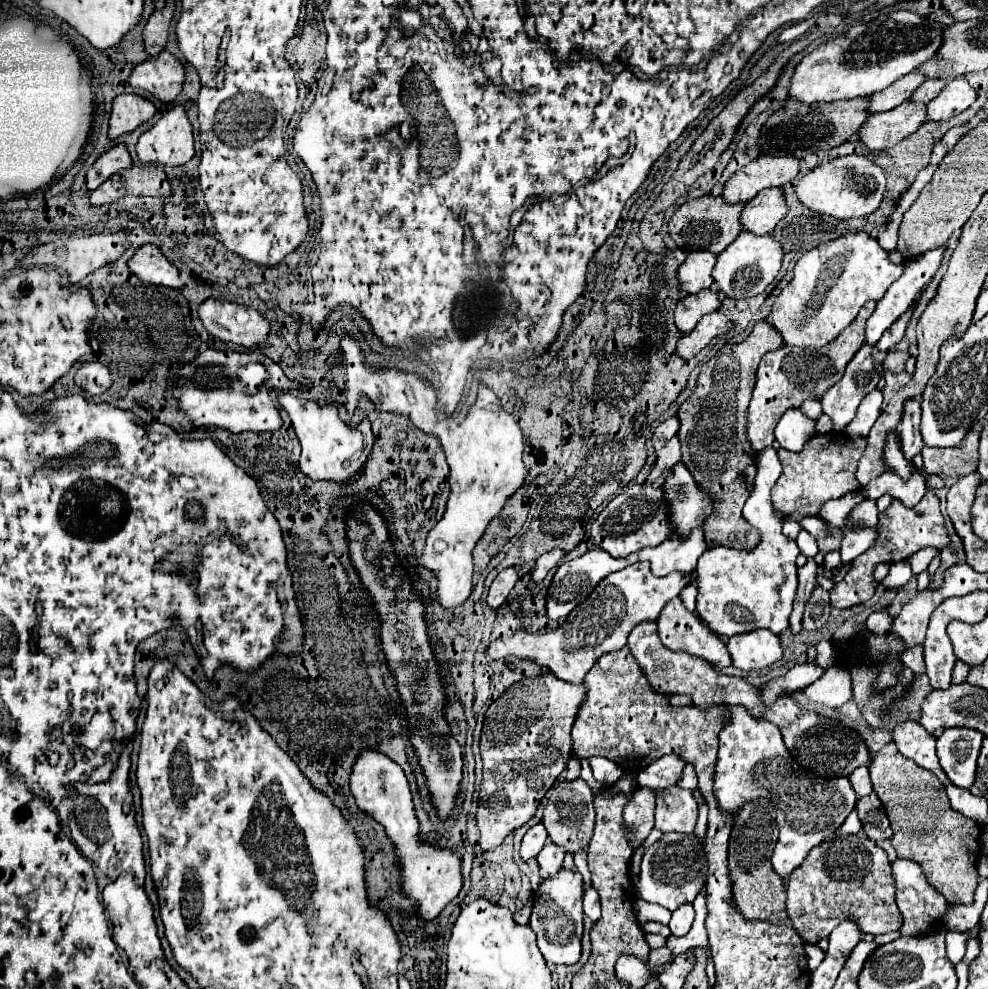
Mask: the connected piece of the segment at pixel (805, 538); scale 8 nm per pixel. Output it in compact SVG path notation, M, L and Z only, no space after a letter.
M800 530L796 542L798 542L800 552L802 552L806 558L814 558L814 556L820 552L820 550L818 550L818 544L816 544L816 538L810 536L806 530Z

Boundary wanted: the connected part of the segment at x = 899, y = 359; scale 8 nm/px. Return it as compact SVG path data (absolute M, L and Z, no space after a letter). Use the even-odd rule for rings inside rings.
M894 350L894 352L888 352L886 360L884 360L884 368L898 374L904 370L904 364L906 360L910 358L910 352L900 352L900 350Z

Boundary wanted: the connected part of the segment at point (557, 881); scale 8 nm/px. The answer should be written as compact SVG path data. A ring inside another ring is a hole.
M562 868L556 876L550 876L534 890L534 908L530 918L530 928L538 934L538 948L546 962L552 964L576 964L582 954L582 876L578 872L570 872Z

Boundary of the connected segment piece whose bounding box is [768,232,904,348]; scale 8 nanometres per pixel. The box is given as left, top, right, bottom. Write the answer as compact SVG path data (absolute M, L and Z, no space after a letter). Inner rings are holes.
M856 232L816 246L794 268L792 282L774 300L768 322L782 334L786 346L822 348L852 324L868 300L880 300L886 288L900 278L902 264L892 264L888 252L866 232Z

